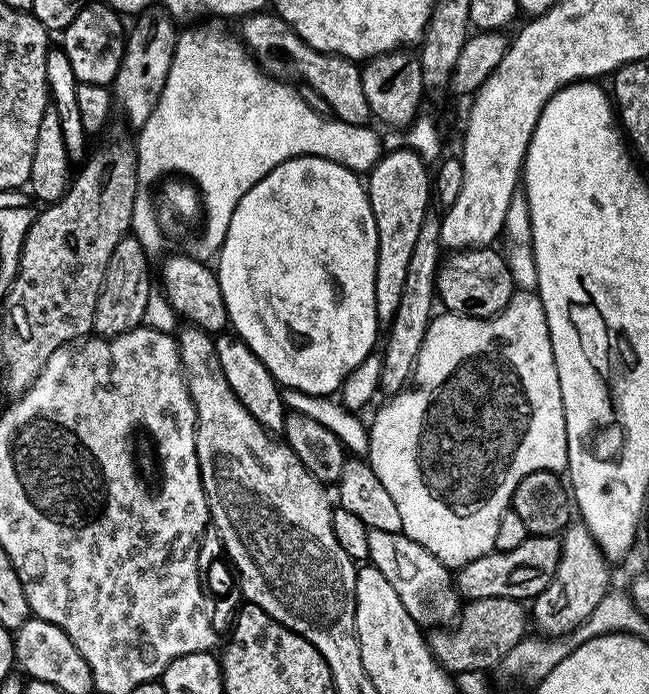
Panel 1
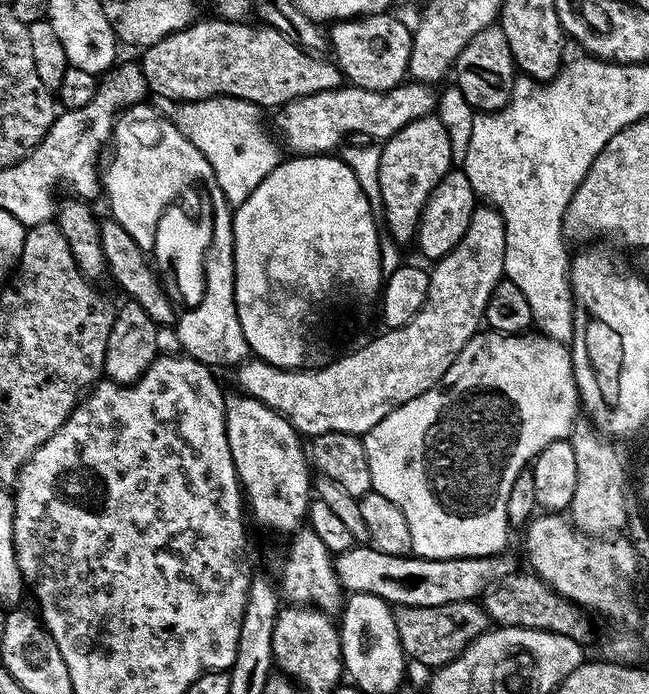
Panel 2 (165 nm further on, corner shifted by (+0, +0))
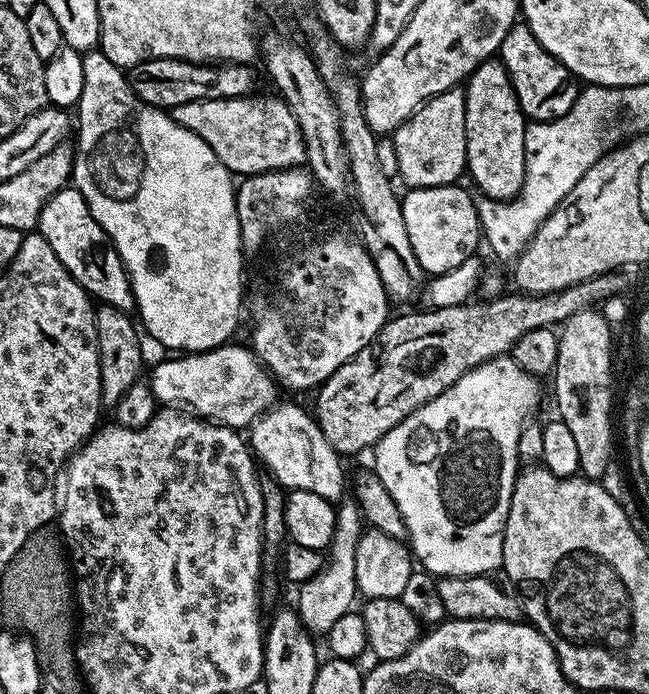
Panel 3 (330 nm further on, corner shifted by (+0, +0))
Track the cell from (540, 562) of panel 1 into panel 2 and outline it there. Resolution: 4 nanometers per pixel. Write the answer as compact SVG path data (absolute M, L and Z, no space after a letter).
M354 546L335 557L336 573L345 593L361 592L382 598L389 606L446 606L463 600L479 601L489 588L517 571L508 554L495 556L459 556L431 560L409 554L382 554L371 546Z

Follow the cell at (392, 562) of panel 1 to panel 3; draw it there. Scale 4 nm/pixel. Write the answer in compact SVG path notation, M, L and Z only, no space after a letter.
M277 403L251 425L250 448L255 459L268 467L275 483L284 490L310 490L321 498L340 502L344 496L344 464L341 453L326 442L315 415L296 404Z

